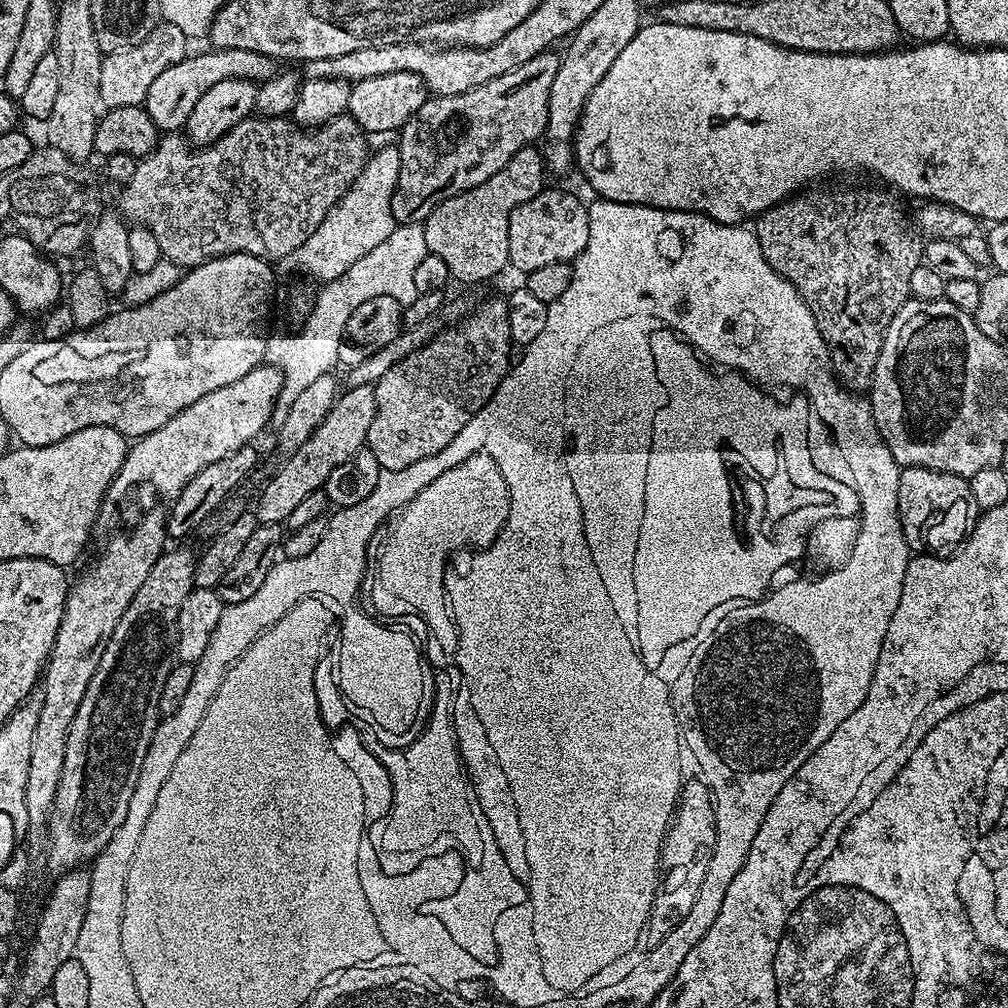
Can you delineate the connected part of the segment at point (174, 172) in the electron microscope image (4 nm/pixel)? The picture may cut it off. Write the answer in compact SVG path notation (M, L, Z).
M253 114L247 120L238 122L238 126L234 126L226 134L222 134L222 138L218 138L213 144L203 146L193 146L180 134L164 134L157 139L153 152L137 163L130 182L123 189L124 208L122 207L122 212L129 221L139 222L151 230L154 238L158 238L161 257L179 264L184 270L196 268L199 264L205 264L206 261L212 260L216 256L225 256L235 252L254 254L263 260L278 262L286 254L298 250L298 246L302 246L306 242L306 238L310 238L310 234L314 234L314 230L318 230L318 222L322 222L322 218L326 218L329 210L348 193L348 187L356 181L358 174L364 168L364 163L369 158L370 147L368 148L367 139L369 140L369 137L364 129L360 128L358 122L354 122L354 118L347 114L335 116L333 120L328 120L325 124L313 127L311 130L305 130L301 125L282 116Z

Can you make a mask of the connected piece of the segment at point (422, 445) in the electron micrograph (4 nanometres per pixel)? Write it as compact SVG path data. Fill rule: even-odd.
M488 300L485 304L475 305L474 310L455 326L449 326L437 336L427 340L422 347L414 350L398 366L390 366L386 374L375 384L376 409L374 422L370 422L370 434L367 447L378 458L383 470L403 470L421 458L430 458L438 454L438 450L446 450L454 439L454 434L482 410L482 406L498 390L502 378L509 369L510 322L508 321L508 301Z

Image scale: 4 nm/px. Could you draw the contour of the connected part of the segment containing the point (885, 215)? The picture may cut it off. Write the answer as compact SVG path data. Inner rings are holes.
M816 188L813 192L805 191L803 194L793 195L784 201L783 204L776 204L772 208L766 209L755 217L754 231L758 242L762 246L762 254L770 266L774 266L776 273L782 278L786 278L802 294L802 298L810 306L814 318L820 327L820 333L824 341L828 343L830 355L832 357L832 370L836 374L837 380L845 388L857 393L864 394L872 387L872 375L874 366L878 362L878 354L882 350L882 342L894 314L909 300L910 274L922 263L924 254L924 244L918 239L913 225L904 217L904 208L895 200L897 197L891 191L879 192L876 188L848 188L845 192L827 192L824 188Z

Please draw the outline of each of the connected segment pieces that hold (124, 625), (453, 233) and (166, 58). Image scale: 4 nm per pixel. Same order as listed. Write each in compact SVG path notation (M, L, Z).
M176 546L173 552L172 549L165 551L158 562L154 562L154 570L150 570L146 582L142 582L130 606L126 606L126 614L122 614L118 626L114 626L114 634L110 634L110 642L106 642L102 650L98 670L94 670L94 678L90 678L90 686L86 686L82 706L78 706L78 714L74 714L74 722L70 722L66 762L62 762L62 778L58 778L58 794L48 823L46 864L49 869L53 868L53 873L95 860L102 846L114 838L114 830L122 826L122 818L126 818L130 794L134 794L134 782L138 782L138 770L142 770L142 758L146 758L150 738L154 738L154 730L162 719L162 686L166 686L166 674L170 674L178 648L182 602L194 587L197 553L180 547L184 546Z
M529 146L518 150L498 174L486 178L478 186L466 190L449 200L443 200L422 221L429 253L446 262L449 277L464 284L480 284L492 280L503 268L509 267L510 214L522 202L543 192L546 187L546 160L539 147Z
M161 22L146 34L146 38L142 38L142 42L138 42L138 46L126 46L126 50L107 53L102 62L102 78L98 78L101 105L105 109L143 105L158 74L162 74L162 70L170 70L170 66L182 62L189 55L188 45L190 39L182 30L176 25Z

